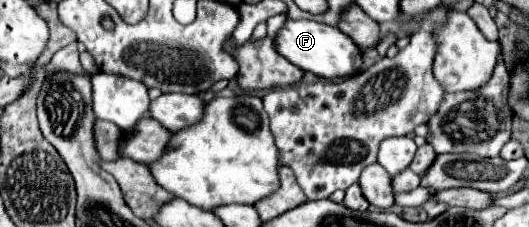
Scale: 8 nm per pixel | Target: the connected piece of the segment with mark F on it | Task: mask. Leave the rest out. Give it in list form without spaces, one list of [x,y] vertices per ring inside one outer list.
[[[288,19],[286,25],[276,35],[276,49],[278,49],[278,53],[282,53],[290,63],[300,67],[302,71],[310,71],[324,79],[352,77],[352,75],[360,73],[360,67],[362,67],[360,47],[354,45],[348,35],[340,33],[340,29],[318,23],[318,21]]]

